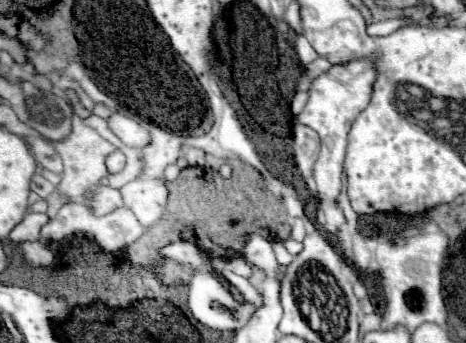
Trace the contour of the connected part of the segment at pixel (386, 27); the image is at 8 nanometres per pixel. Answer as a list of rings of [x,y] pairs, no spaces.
[[[394,17],[394,19],[376,21],[376,23],[368,25],[368,33],[370,33],[370,35],[388,35],[388,33],[392,33],[394,29],[398,29],[398,27],[404,27],[404,25],[408,25],[404,19],[400,19],[400,17]]]

